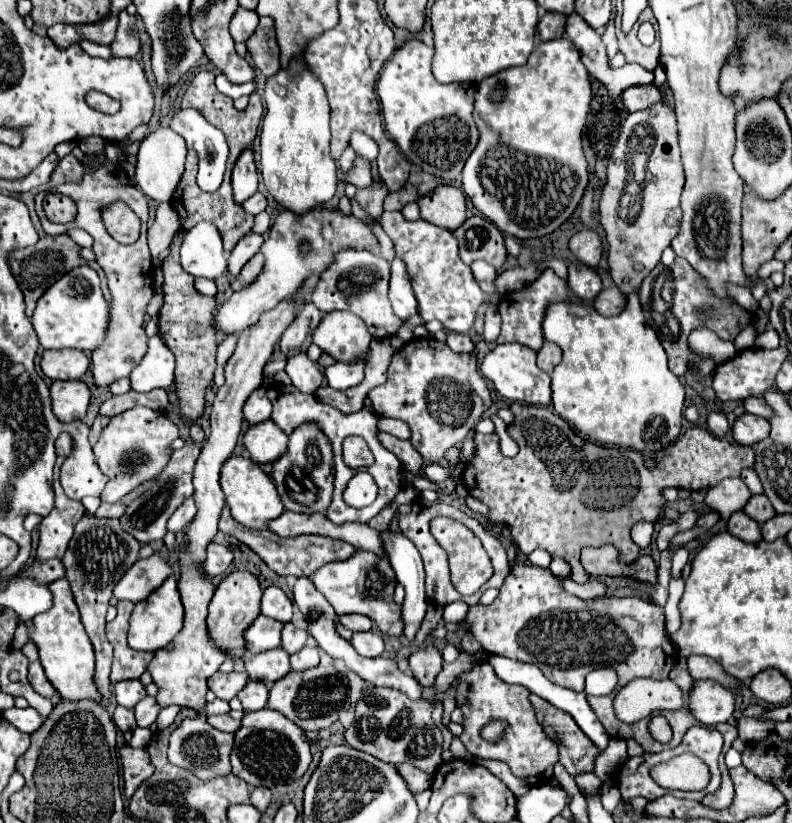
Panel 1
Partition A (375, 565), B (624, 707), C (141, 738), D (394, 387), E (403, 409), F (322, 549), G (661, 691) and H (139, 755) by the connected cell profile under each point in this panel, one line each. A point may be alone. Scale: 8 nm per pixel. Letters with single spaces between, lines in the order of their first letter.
A
B G
C
D E
F
H

